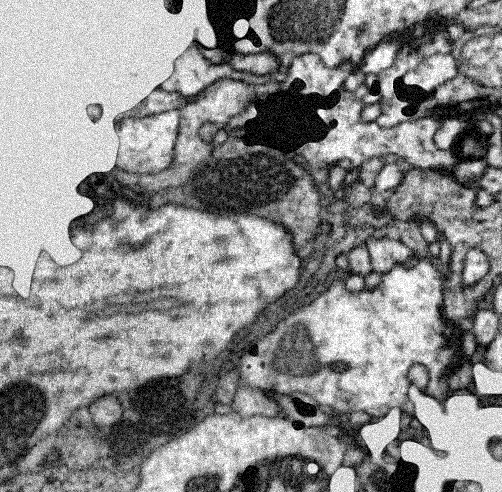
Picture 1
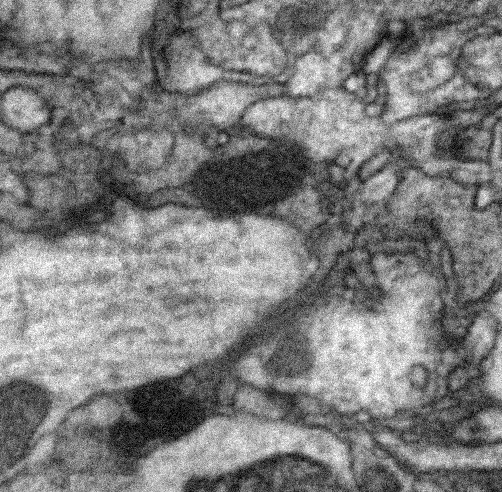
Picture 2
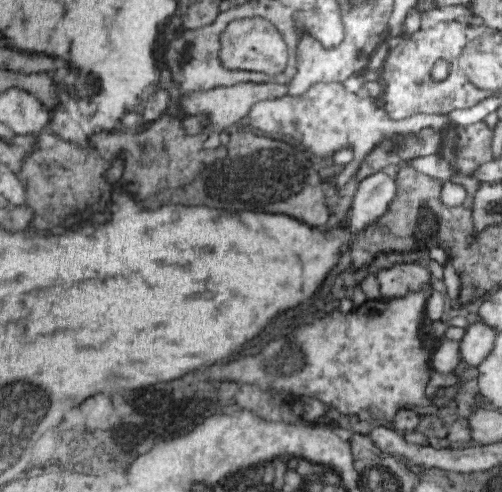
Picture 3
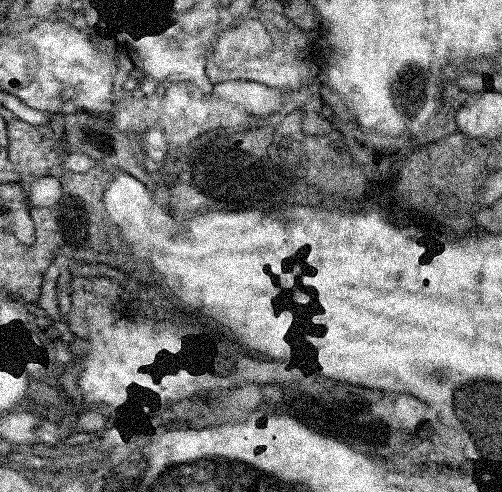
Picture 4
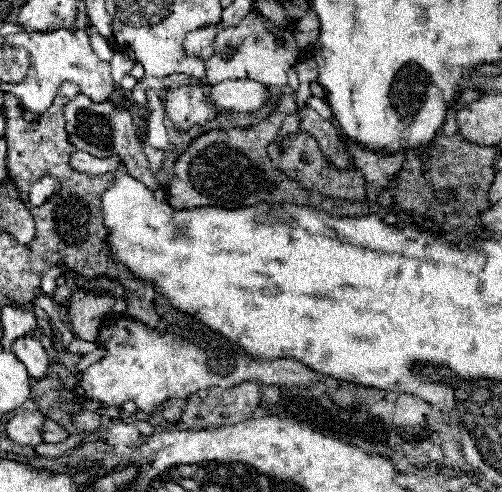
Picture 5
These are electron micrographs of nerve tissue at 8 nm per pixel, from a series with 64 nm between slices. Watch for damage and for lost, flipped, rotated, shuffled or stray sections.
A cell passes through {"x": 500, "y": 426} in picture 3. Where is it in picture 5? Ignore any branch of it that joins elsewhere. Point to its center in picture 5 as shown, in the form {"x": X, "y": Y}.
{"x": 25, "y": 429}

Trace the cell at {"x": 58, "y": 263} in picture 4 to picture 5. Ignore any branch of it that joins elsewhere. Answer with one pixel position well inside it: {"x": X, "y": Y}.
{"x": 47, "y": 286}

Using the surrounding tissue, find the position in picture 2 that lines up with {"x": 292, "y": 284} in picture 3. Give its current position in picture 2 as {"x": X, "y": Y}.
{"x": 292, "y": 284}

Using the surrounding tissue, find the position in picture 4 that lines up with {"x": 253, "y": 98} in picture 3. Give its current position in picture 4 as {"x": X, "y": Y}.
{"x": 248, "y": 98}

